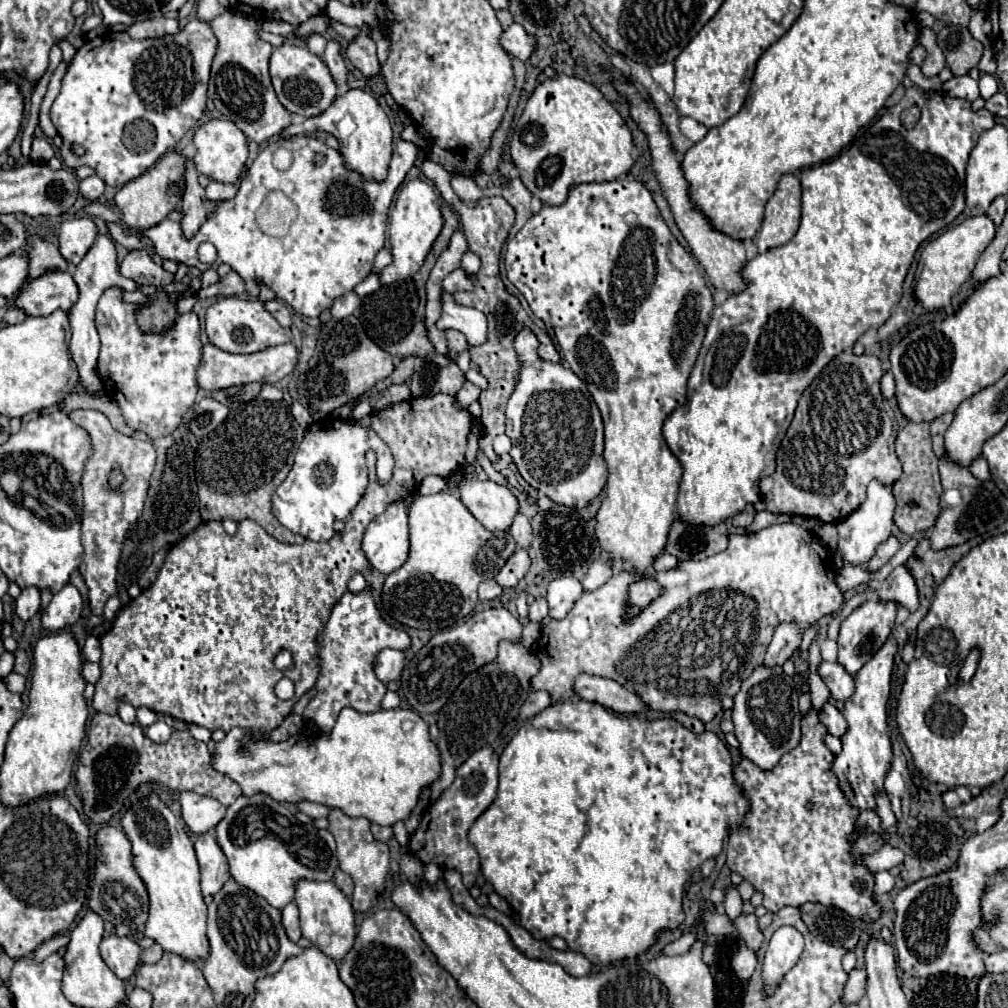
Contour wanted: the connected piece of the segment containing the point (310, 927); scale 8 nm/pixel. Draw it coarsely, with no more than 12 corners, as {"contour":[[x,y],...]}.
{"contour":[[300,879],[302,937],[342,961],[356,937],[350,899],[332,881]]}

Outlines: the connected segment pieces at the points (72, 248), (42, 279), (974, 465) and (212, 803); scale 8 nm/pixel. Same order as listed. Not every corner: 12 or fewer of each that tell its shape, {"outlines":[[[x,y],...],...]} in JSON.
{"outlines":[[[90,217],[64,221],[60,253],[78,265],[98,235]],[[68,271],[28,277],[12,303],[26,315],[68,311],[78,297]],[[980,455],[972,459],[968,471],[976,479],[990,479],[988,463]],[[194,791],[178,795],[184,823],[196,835],[226,813],[220,801]]]}

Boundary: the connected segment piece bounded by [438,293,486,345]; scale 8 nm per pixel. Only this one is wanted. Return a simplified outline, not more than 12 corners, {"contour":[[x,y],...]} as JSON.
{"contour":[[442,293],[438,329],[458,329],[470,345],[482,345],[486,317],[478,309],[456,305]]}

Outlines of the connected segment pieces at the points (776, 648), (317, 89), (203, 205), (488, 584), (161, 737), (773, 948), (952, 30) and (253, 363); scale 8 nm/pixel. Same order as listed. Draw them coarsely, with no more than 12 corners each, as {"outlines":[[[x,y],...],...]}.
{"outlines":[[[792,623],[778,625],[764,667],[784,665],[802,635]],[[282,43],[270,77],[290,113],[312,117],[336,97],[324,61]],[[194,161],[184,163],[182,229],[192,237],[210,217],[216,203],[208,201],[198,183]],[[494,579],[478,587],[482,601],[496,599],[502,593]],[[156,721],[146,729],[154,743],[166,743],[172,729],[164,721]],[[788,925],[768,943],[762,971],[776,985],[796,965],[804,937]],[[948,25],[936,41],[954,75],[982,57],[968,27]],[[284,343],[252,355],[202,345],[198,385],[276,383],[296,367]]]}

